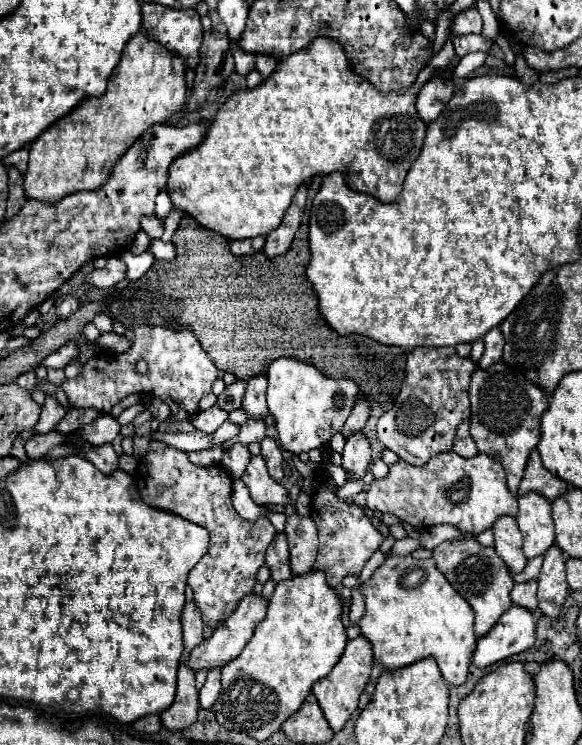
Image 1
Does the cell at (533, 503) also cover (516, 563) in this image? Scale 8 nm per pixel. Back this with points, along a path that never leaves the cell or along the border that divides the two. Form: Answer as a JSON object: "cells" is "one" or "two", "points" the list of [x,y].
{"cells":"two","points":[[516,517],[519,530],[521,531],[523,537],[523,552],[525,553],[525,556],[528,559]]}

